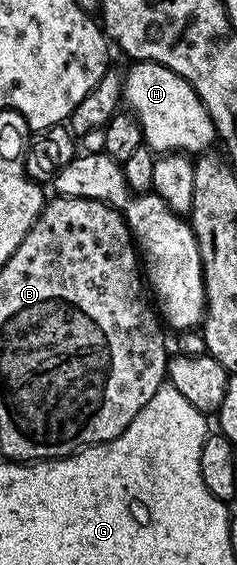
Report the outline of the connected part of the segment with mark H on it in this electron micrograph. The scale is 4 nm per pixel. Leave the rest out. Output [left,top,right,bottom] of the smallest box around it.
[122,61,216,157]

